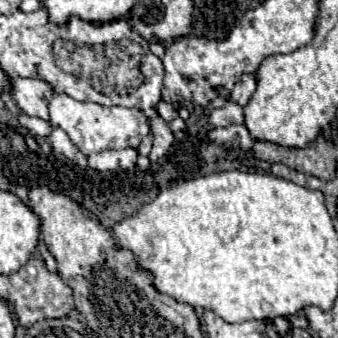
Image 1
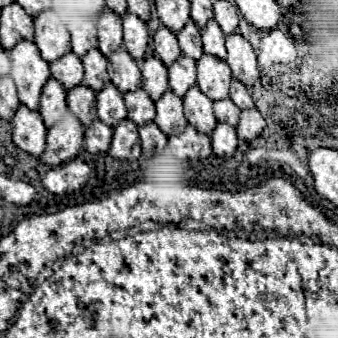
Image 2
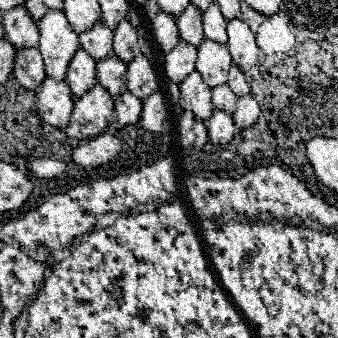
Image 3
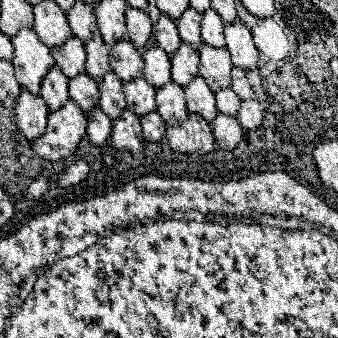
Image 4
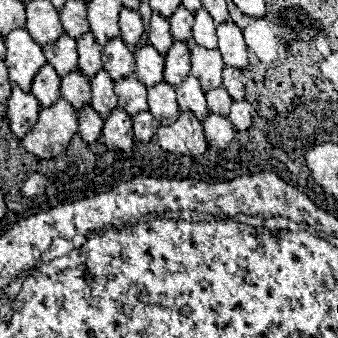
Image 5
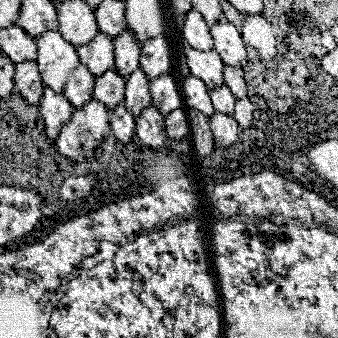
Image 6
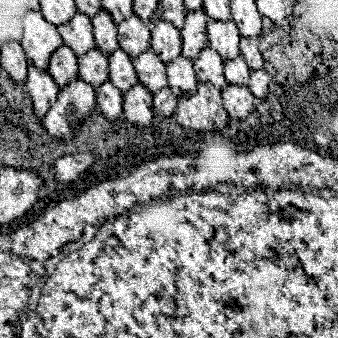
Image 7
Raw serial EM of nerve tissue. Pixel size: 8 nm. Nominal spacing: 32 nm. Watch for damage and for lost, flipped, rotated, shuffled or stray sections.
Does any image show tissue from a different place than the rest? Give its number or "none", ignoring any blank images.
1

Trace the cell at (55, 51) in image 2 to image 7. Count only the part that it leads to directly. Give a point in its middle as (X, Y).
(58, 6)

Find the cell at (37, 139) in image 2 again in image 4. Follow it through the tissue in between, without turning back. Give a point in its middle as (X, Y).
(31, 113)

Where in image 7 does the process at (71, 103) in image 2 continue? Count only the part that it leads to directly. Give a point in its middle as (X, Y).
(93, 66)

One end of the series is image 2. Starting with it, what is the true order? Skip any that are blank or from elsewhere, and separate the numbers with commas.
2, 3, 4, 5, 6, 7

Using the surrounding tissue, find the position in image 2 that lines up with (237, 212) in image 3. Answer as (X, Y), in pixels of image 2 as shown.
(241, 222)

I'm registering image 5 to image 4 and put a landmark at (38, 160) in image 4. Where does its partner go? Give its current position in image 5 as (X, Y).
(28, 161)

